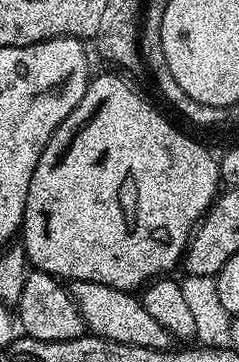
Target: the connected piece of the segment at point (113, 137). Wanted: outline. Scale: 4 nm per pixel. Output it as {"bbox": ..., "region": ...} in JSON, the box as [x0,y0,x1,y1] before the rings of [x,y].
{"bbox":[22,75,222,293],"region":[[[93,75],[88,82],[88,89],[78,102],[78,106],[69,114],[56,129],[50,142],[42,150],[38,158],[38,166],[30,178],[30,194],[26,194],[26,210],[24,211],[24,227],[22,229],[22,247],[28,257],[29,265],[41,272],[48,272],[64,282],[85,280],[98,282],[102,286],[114,286],[123,292],[135,293],[144,285],[169,275],[172,267],[179,265],[188,251],[188,242],[196,225],[204,219],[209,206],[215,202],[222,188],[220,166],[217,157],[211,156],[196,140],[191,140],[184,132],[179,132],[158,109],[147,104],[126,81],[120,76]]]}

